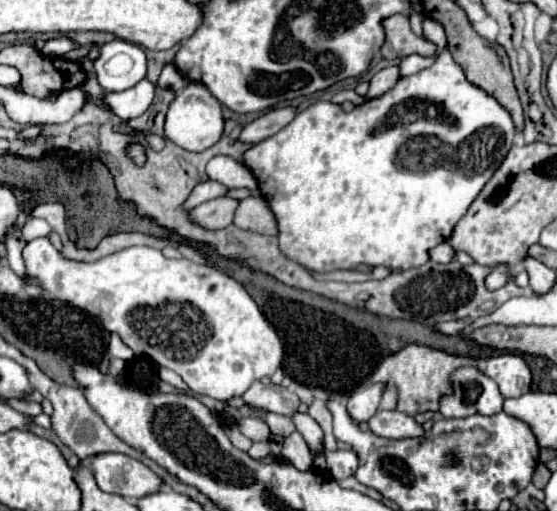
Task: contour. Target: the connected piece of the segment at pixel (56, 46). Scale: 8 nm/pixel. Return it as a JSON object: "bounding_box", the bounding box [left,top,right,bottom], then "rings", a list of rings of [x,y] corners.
{"bounding_box":[42,38,78,58],"rings":[[[62,38],[62,40],[48,40],[42,48],[42,54],[44,56],[50,56],[50,58],[60,58],[64,56],[66,52],[70,52],[72,48],[78,48],[78,46],[72,46],[72,42],[68,42],[68,38]]]}

